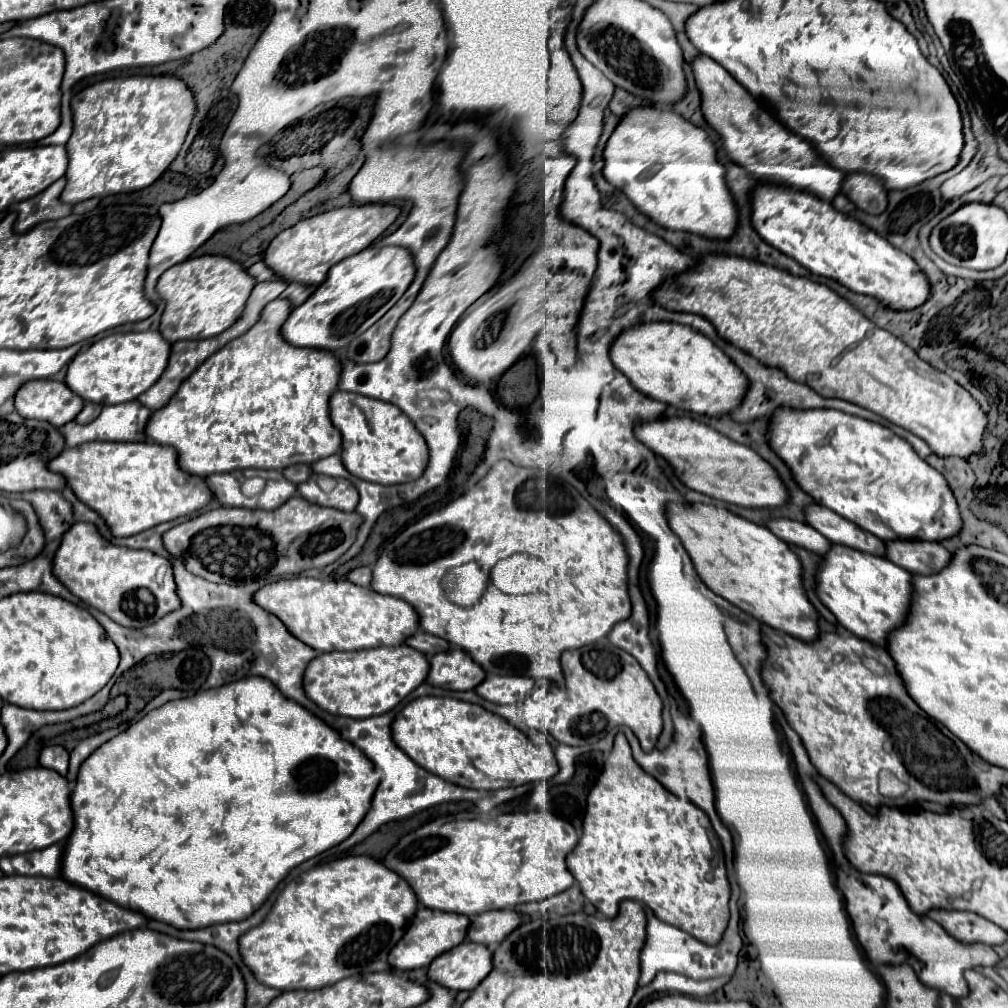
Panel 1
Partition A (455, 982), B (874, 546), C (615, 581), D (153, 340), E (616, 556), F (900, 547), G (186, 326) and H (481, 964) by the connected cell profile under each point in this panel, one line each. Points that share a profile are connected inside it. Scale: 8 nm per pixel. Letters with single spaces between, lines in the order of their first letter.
A H
B
C E
D
F
G

